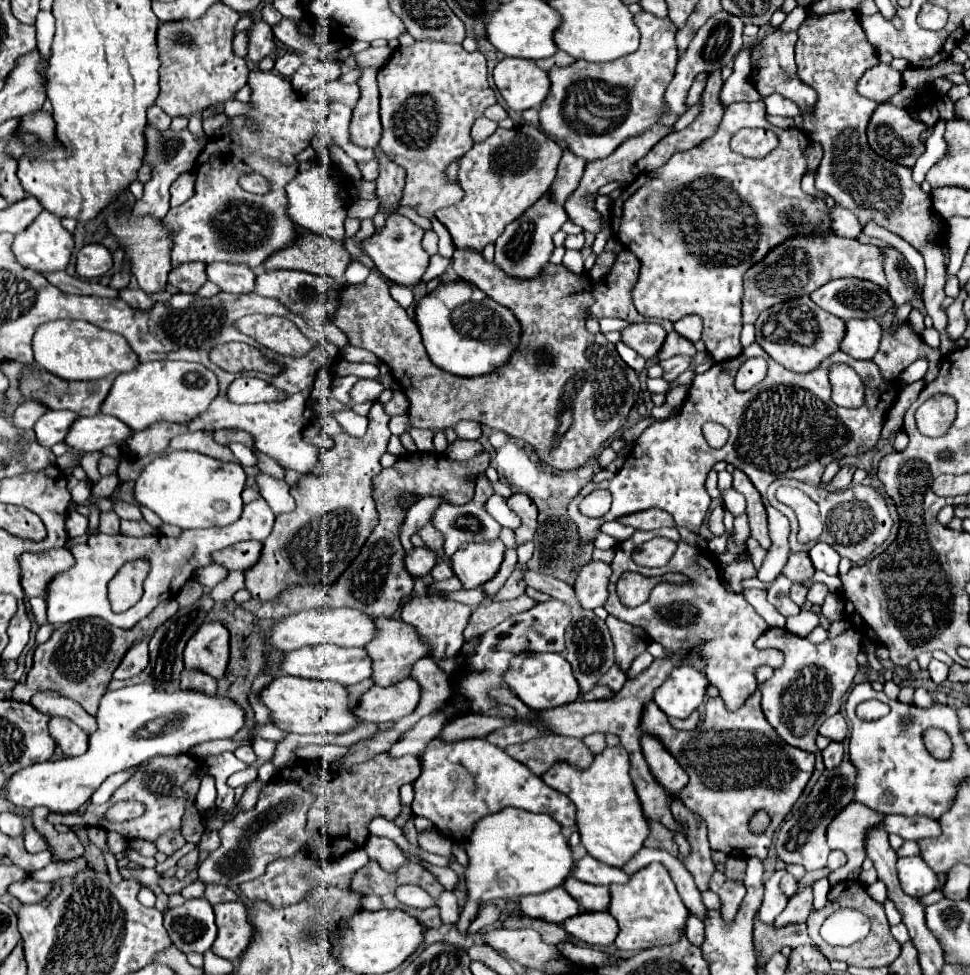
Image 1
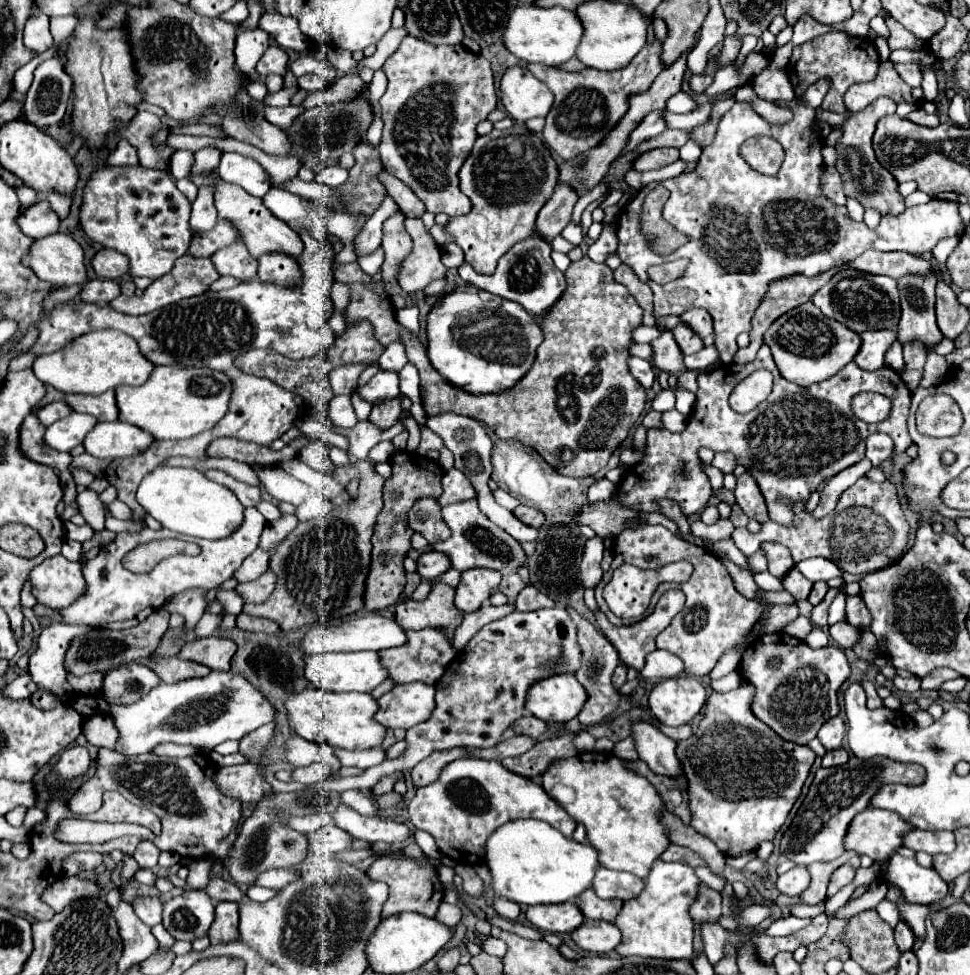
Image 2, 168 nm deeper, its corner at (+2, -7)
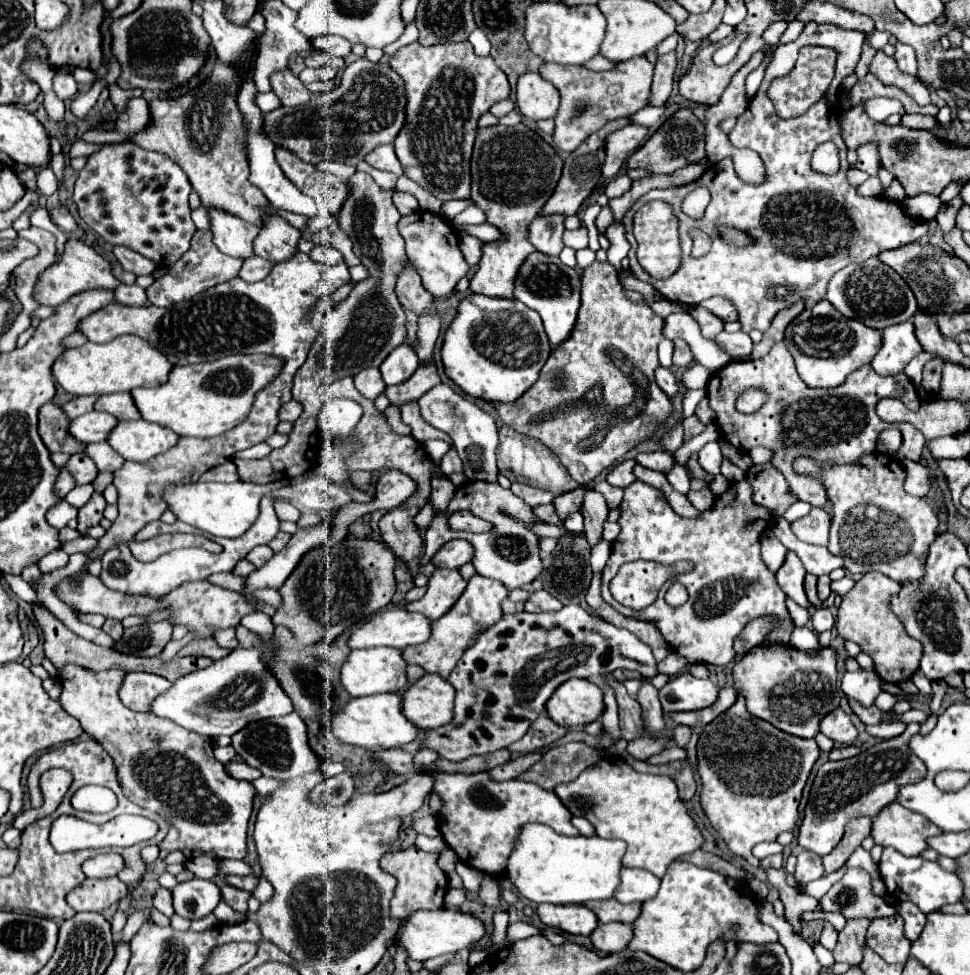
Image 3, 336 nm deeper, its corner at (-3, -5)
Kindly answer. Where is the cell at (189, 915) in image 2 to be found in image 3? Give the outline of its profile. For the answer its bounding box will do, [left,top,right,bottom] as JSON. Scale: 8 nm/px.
[172,879,220,921]

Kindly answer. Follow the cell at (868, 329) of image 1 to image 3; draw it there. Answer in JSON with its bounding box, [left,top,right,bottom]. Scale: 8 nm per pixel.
[870,321,922,375]

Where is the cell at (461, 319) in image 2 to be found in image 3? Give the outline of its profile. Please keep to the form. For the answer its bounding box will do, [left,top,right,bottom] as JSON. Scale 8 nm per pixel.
[442,295,550,401]

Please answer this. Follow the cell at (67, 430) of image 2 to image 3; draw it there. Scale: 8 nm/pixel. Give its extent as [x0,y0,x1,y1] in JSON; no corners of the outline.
[68,411,116,445]

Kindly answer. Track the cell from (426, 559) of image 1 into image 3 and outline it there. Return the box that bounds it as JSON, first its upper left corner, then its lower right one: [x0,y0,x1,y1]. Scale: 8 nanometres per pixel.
[432,541,472,569]

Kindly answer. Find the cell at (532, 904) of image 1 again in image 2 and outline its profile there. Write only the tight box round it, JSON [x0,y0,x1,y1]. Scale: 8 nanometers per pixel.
[527,903,583,933]

